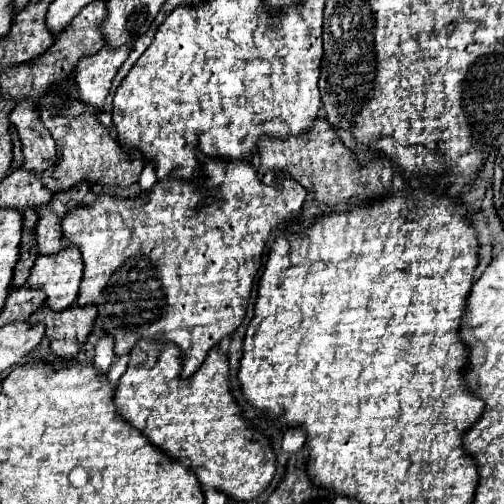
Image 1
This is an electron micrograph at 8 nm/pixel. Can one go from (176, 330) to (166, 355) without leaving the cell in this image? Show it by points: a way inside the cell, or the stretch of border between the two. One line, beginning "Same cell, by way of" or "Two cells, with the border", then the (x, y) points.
Two cells, with the border (143, 341), (168, 341), (171, 342), (173, 345), (178, 345), (179, 349), (183, 352), (183, 370), (180, 375), (183, 378)

